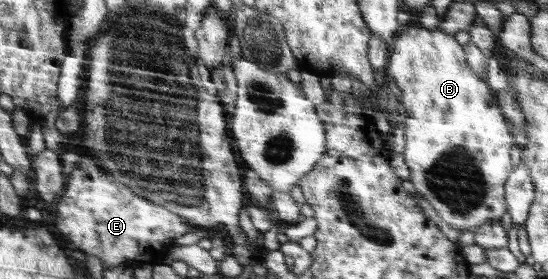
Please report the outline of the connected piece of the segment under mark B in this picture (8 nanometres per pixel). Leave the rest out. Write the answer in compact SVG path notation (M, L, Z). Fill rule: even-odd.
M421 25L418 27L411 26L406 28L396 39L395 43L390 45L390 55L388 64L384 68L385 72L385 88L390 95L396 98L400 104L404 105L406 112L406 121L403 122L402 128L406 135L406 145L404 150L404 162L410 169L410 178L412 185L436 209L436 213L442 217L443 221L448 223L450 227L458 228L460 231L471 230L477 226L489 223L491 220L500 219L506 213L506 183L510 171L512 171L513 163L510 163L510 154L512 145L514 145L514 137L512 137L512 127L506 121L506 117L502 115L496 97L492 95L492 89L482 81L482 78L476 73L467 61L467 53L462 51L462 45L454 41L454 37L442 33L439 29L431 31L424 29Z

